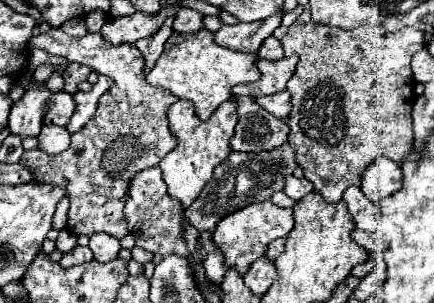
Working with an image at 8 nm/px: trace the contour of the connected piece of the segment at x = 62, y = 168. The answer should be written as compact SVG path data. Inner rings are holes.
M51 27L47 33L33 35L29 39L27 47L29 49L45 49L47 53L61 55L67 61L77 61L77 63L89 65L97 73L103 73L113 79L113 83L115 83L113 89L109 89L107 93L101 95L97 111L91 117L91 121L83 129L79 129L77 133L71 135L71 147L67 151L63 151L59 155L49 155L41 149L29 149L23 153L19 165L27 167L33 173L33 181L61 185L67 191L67 195L71 199L71 207L69 207L69 215L67 215L69 217L67 219L69 233L75 233L75 237L77 237L77 235L91 235L97 231L105 231L117 239L123 239L129 233L125 213L123 213L129 181L137 173L141 173L143 169L159 165L159 161L167 153L171 153L171 149L177 147L177 137L171 133L169 117L167 117L167 109L177 101L177 97L173 97L171 93L167 93L163 89L155 89L151 85L147 85L147 81L143 77L145 59L135 45L111 45L99 33L87 33L83 39L71 37L61 27Z

